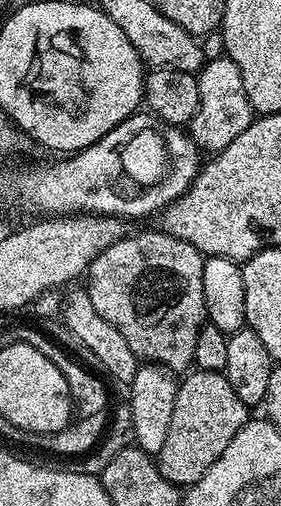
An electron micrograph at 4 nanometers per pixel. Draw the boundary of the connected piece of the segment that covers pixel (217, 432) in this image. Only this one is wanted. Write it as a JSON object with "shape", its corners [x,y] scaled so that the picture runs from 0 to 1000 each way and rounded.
{"shape":[[[701,733],[658,739],[637,751],[626,783],[619,785],[619,818],[605,824],[605,850],[591,854],[591,872],[577,879],[566,899],[552,901],[555,923],[591,943],[591,951],[626,957],[630,962],[655,966],[673,958],[705,953],[790,903],[790,893],[804,889],[804,879],[861,848],[861,840],[879,836],[890,826],[890,808],[861,792],[847,792],[847,777],[833,777],[833,767],[819,763],[819,753],[797,743],[794,733]]]}

